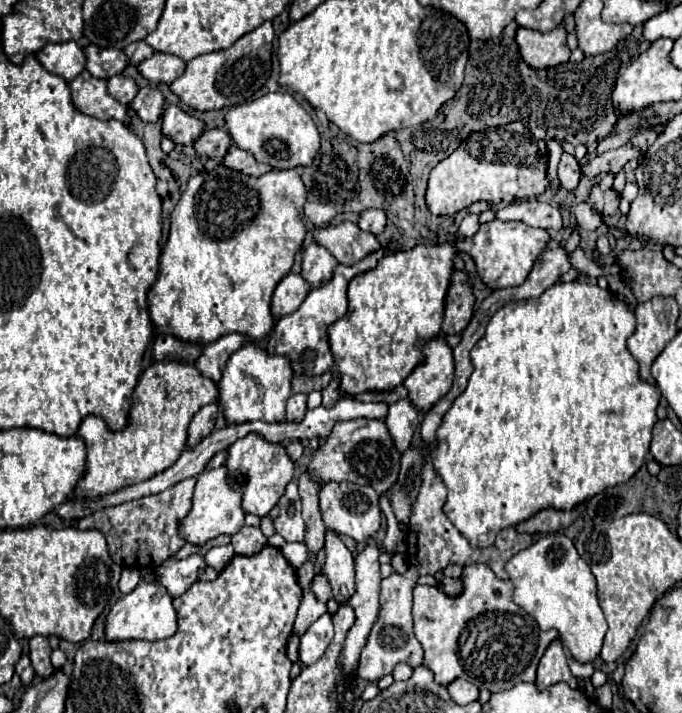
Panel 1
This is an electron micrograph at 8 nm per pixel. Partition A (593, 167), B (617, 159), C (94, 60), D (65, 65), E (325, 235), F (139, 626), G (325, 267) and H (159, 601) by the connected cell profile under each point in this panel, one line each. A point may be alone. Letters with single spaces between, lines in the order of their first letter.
A B
C
D
E
F H
G

